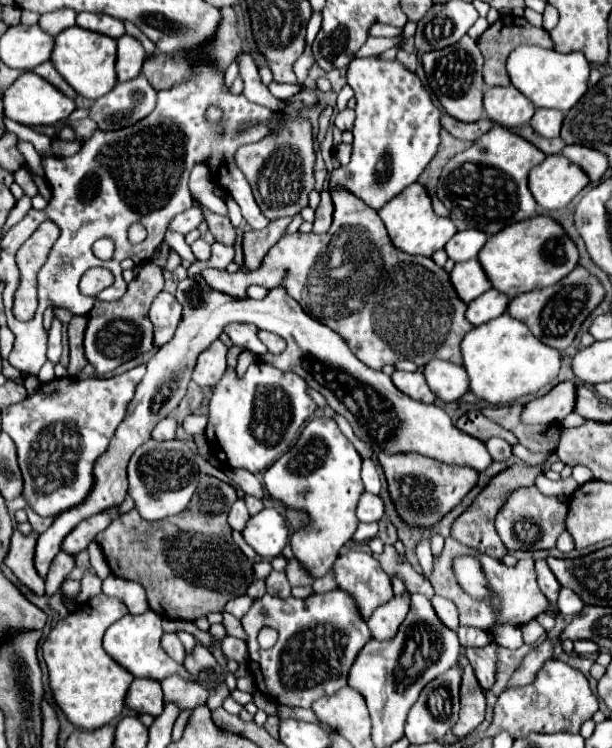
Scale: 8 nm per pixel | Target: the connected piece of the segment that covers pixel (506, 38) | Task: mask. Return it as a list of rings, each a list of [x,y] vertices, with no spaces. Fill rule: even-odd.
[[[502,15],[494,25],[490,25],[482,37],[478,39],[478,47],[484,55],[484,83],[486,87],[496,85],[510,85],[508,73],[506,73],[506,57],[512,49],[530,43],[544,49],[552,47],[552,39],[548,31],[532,27],[526,19],[514,17],[514,15]]]

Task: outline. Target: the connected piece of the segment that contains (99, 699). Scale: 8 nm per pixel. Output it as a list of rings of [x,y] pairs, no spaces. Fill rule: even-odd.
[[[100,593],[86,601],[76,613],[60,619],[42,645],[54,703],[76,727],[98,729],[112,723],[124,709],[124,697],[134,677],[102,649],[102,633],[126,613],[128,607],[120,599]]]

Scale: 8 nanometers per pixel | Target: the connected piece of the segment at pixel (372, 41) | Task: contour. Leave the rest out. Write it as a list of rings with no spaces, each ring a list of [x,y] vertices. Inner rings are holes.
[[[402,32],[400,35],[392,38],[376,38],[369,36],[364,45],[357,52],[356,57],[363,58],[380,54],[398,44],[401,38]]]

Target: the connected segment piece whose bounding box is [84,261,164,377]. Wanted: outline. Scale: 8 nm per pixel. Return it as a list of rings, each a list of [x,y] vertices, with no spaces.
[[[146,261],[140,265],[140,273],[132,283],[128,283],[128,291],[118,301],[98,301],[94,309],[88,313],[88,327],[84,333],[84,353],[88,363],[96,369],[96,375],[102,377],[114,371],[124,361],[150,351],[154,341],[154,327],[148,317],[148,309],[158,291],[162,291],[164,279],[162,269],[154,267],[154,263]]]

